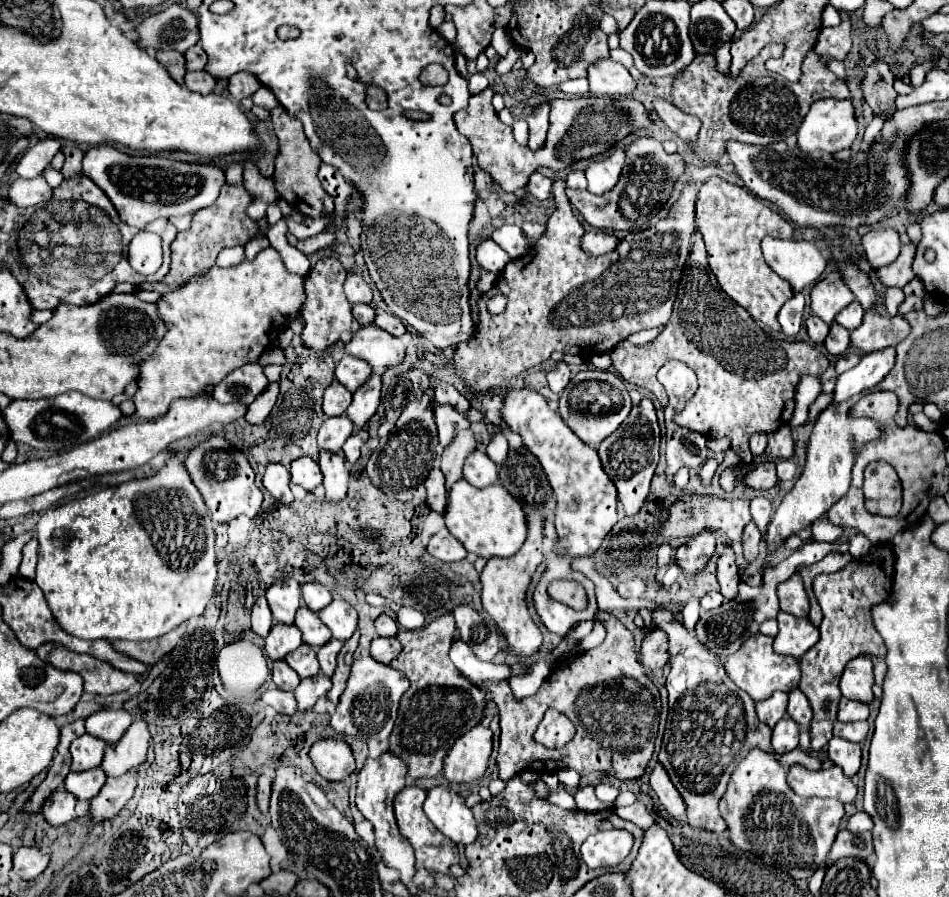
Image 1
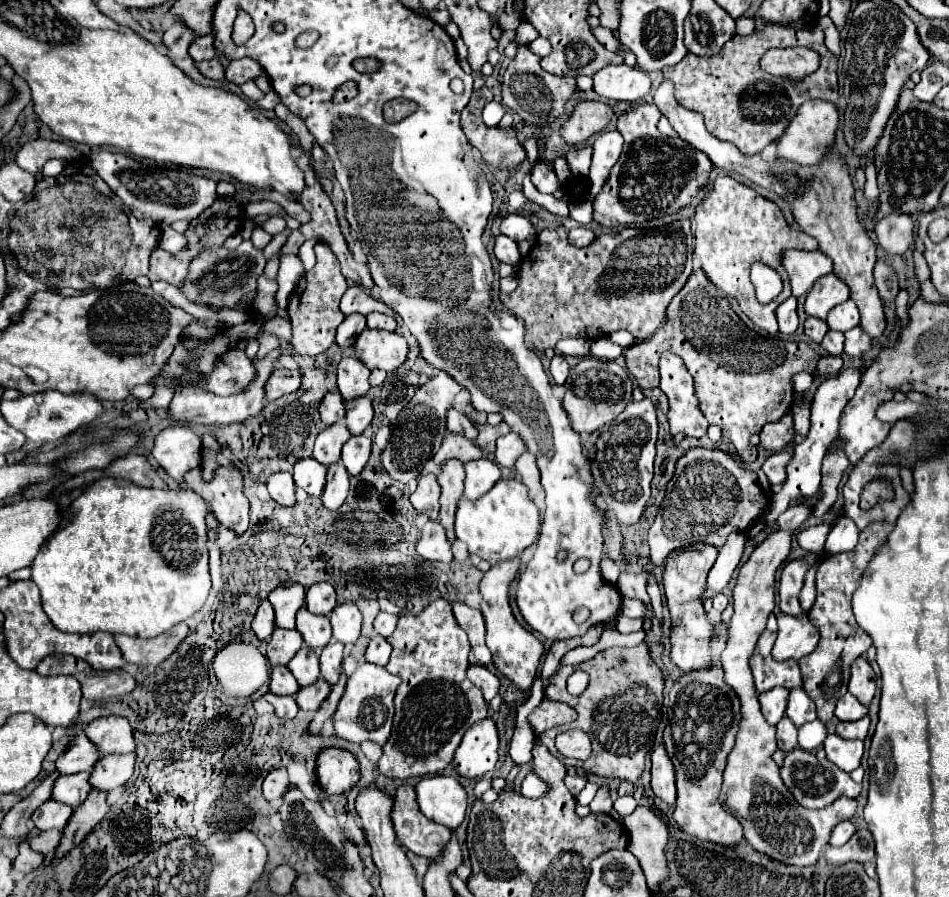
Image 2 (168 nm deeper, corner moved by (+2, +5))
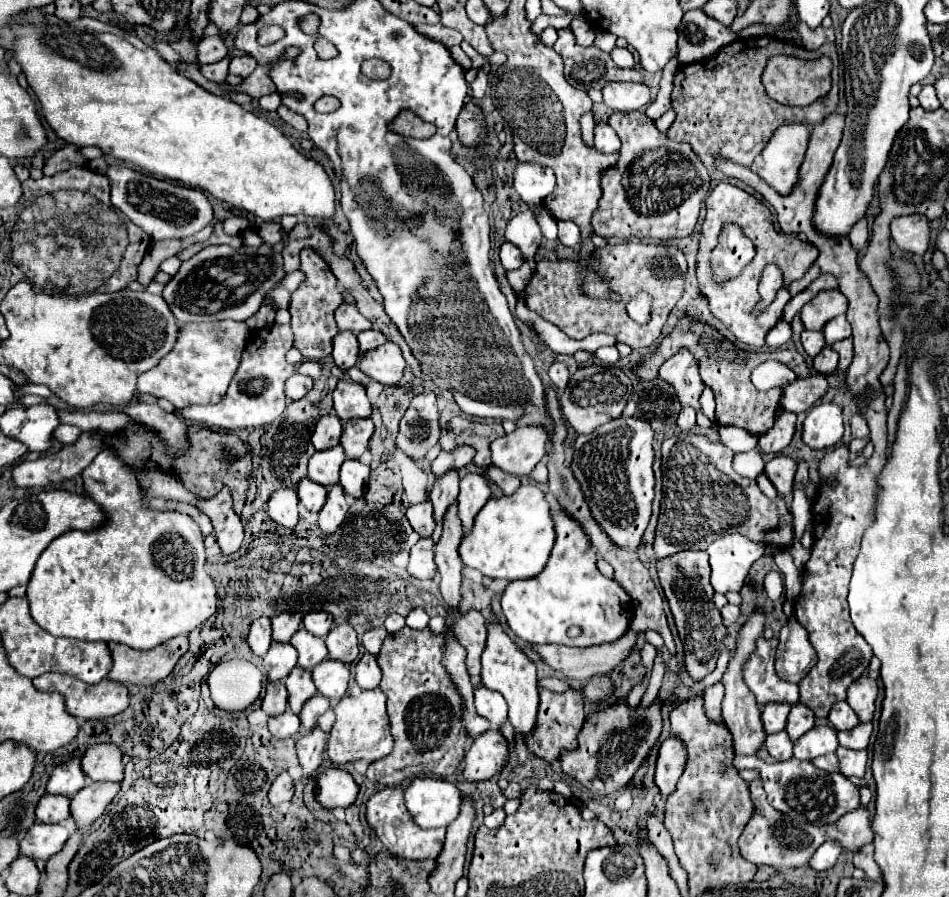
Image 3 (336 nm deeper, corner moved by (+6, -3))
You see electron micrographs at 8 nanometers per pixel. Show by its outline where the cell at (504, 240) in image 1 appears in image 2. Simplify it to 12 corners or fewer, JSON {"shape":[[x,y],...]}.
{"shape":[[509,214],[501,232],[515,242],[537,236],[531,220]]}

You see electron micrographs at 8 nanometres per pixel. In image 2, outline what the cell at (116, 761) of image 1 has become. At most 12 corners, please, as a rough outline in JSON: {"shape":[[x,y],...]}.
{"shape":[[133,754],[97,760],[89,784],[111,792],[133,776]]}

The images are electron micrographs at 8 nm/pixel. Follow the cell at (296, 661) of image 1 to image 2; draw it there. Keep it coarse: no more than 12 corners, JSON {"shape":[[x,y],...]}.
{"shape":[[301,648],[289,662],[299,686],[319,678],[319,658]]}

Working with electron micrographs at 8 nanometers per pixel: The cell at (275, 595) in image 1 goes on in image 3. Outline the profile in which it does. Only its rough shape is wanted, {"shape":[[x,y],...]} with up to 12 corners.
{"shape":[[281,612],[271,618],[273,640],[289,642],[303,614]]}

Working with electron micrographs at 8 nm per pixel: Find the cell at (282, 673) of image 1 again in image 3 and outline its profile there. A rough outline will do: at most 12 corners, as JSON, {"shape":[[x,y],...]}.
{"shape":[[269,682],[261,708],[269,716],[289,708],[283,682]]}

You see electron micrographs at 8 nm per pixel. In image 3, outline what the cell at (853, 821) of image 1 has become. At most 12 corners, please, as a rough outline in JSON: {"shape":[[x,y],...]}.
{"shape":[[837,840],[821,844],[811,858],[811,868],[831,868],[843,846]]}

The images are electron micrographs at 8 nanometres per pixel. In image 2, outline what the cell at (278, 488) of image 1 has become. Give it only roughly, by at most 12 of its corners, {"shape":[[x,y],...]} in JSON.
{"shape":[[277,472],[267,480],[269,496],[281,506],[295,504],[291,472]]}

